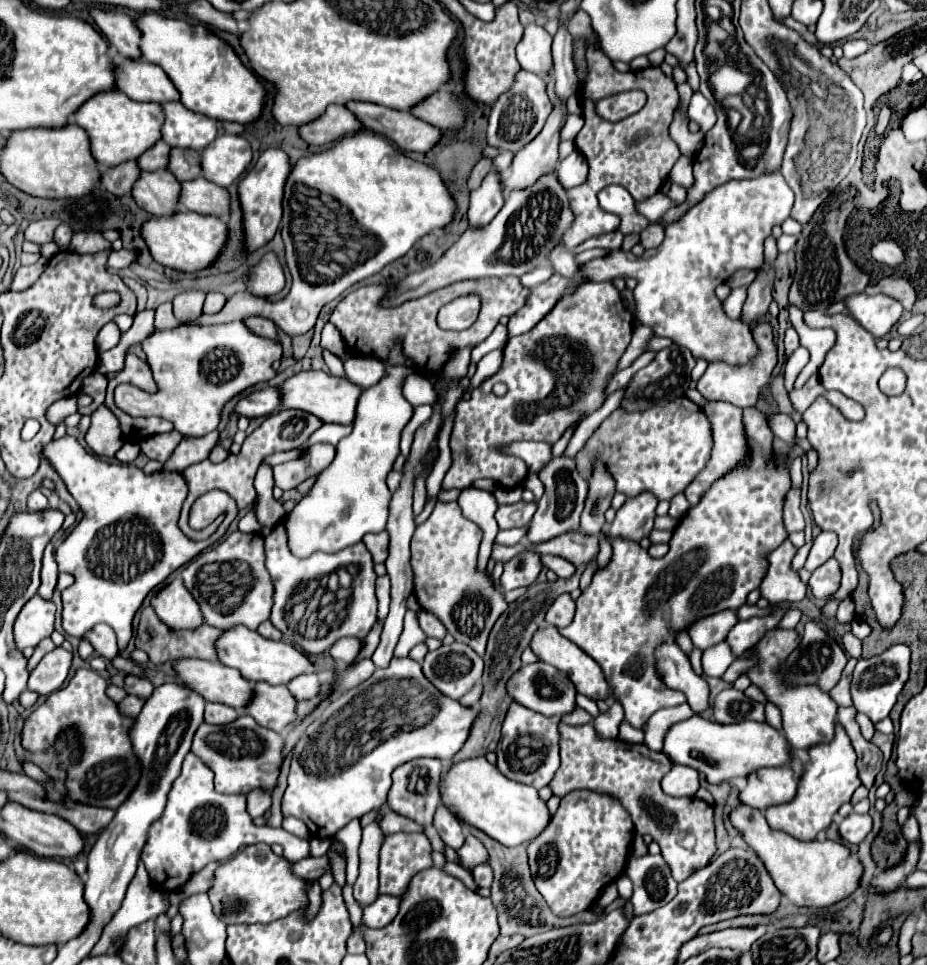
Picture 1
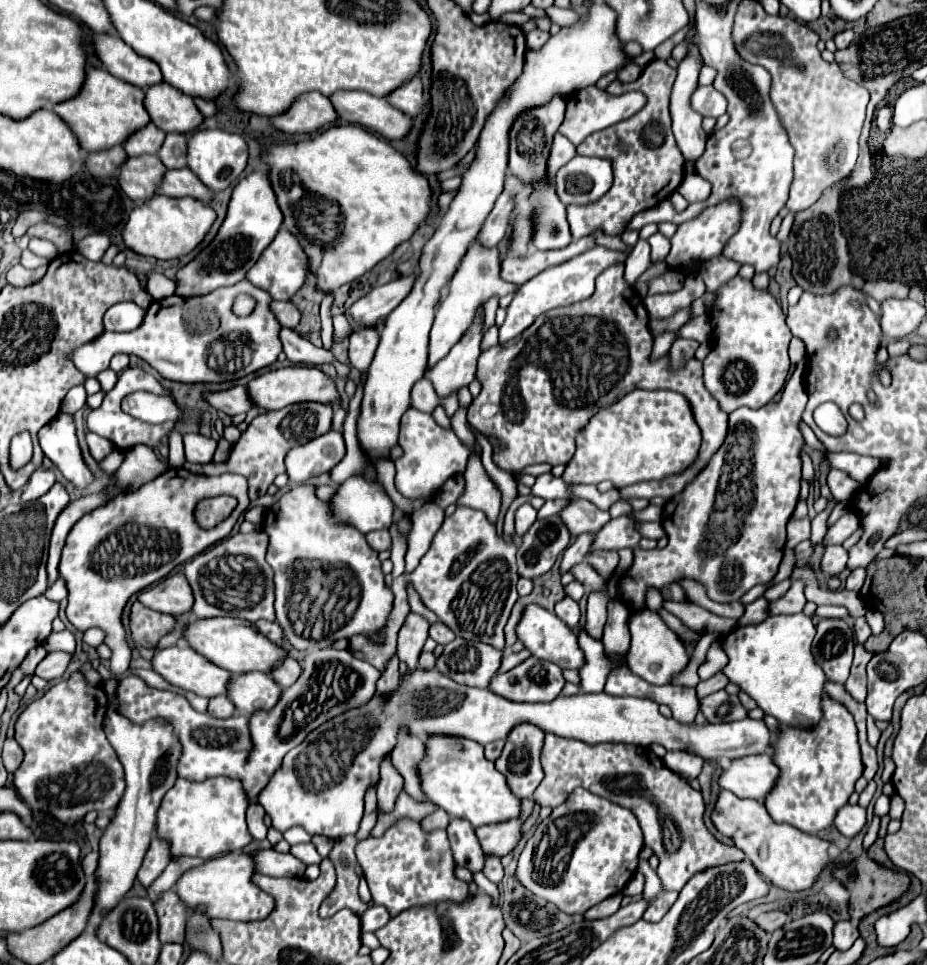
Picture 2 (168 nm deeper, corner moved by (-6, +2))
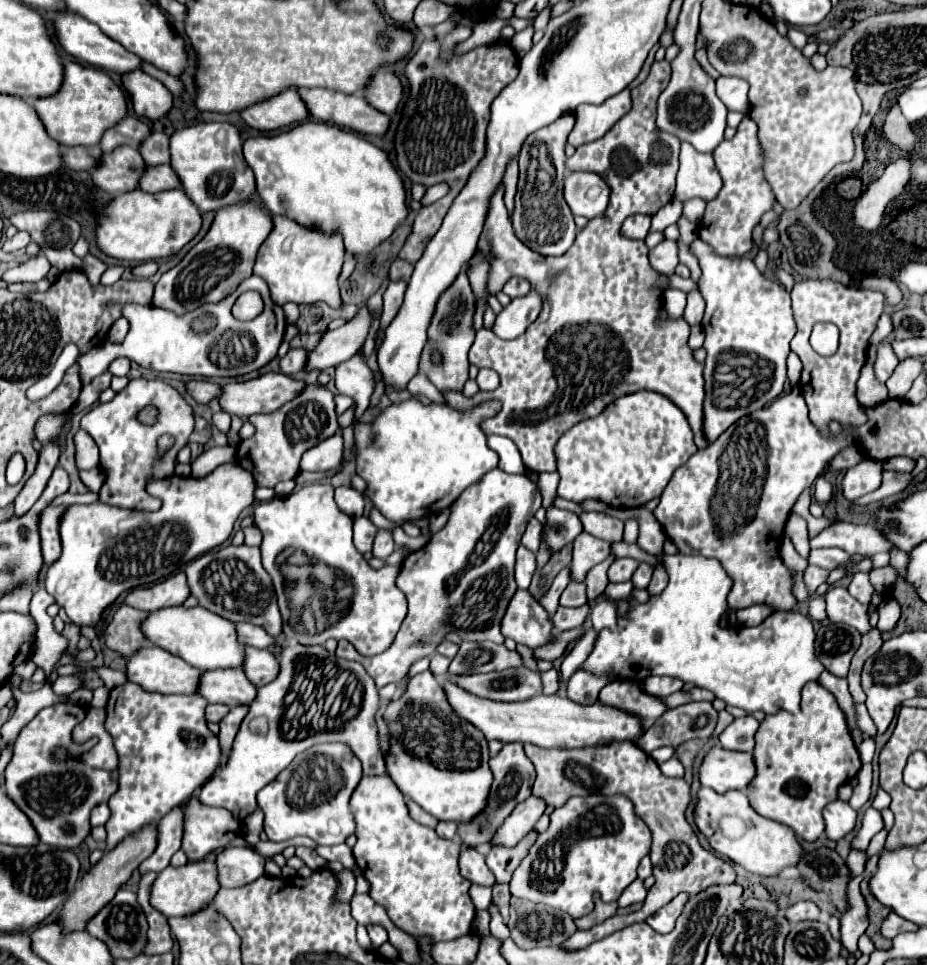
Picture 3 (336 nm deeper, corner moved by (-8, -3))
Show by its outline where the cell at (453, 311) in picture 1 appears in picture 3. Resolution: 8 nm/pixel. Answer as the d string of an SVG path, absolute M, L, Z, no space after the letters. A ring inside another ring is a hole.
M412 396L400 404L388 406L372 424L356 424L354 436L358 442L358 476L368 482L366 496L374 502L374 506L392 522L420 520L432 512L432 506L446 504L448 508L456 498L472 484L480 482L480 478L498 468L498 454L488 448L486 434L480 430L480 420L496 414L500 410L498 402L480 404L472 412L460 414L452 410L448 404L422 404L420 398Z

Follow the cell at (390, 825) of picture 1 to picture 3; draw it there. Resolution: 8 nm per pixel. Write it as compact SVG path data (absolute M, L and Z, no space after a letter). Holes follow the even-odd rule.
M440 820L438 826L436 826L436 832L438 832L438 836L442 836L442 838L456 838L456 834L458 834L458 824L456 824L456 822L444 822L444 820Z

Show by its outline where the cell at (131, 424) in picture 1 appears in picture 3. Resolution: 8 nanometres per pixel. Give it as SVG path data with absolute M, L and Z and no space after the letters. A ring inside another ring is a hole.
M134 378L110 402L98 404L88 414L84 414L82 430L86 430L98 444L100 464L108 476L100 490L100 502L120 506L120 508L130 508L130 510L154 512L162 506L162 502L152 498L146 492L146 484L148 480L160 480L172 476L176 466L176 454L180 448L186 446L188 436L194 430L194 416L192 416L192 408L186 404L182 394L170 384L162 380ZM146 404L154 404L160 410L160 418L166 422L156 422L156 426L144 426L136 422L138 410ZM164 434L174 436L174 444L164 452L164 456L160 456L158 438Z

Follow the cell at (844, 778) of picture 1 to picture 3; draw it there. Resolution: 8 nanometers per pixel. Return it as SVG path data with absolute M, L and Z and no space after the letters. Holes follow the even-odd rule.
M810 682L802 690L802 716L792 714L770 714L764 718L756 732L756 748L754 748L754 762L756 762L756 778L748 786L748 798L756 812L764 818L790 826L800 840L814 842L824 834L824 818L822 810L826 804L838 800L838 788L850 782L862 762L854 740L850 736L850 728L846 724L846 716L840 710L836 698L822 688L818 682Z

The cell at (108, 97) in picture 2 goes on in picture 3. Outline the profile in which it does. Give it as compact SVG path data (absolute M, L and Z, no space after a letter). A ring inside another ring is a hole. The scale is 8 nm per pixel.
M66 62L64 86L52 98L38 98L34 102L40 120L48 134L62 146L98 146L104 132L128 116L128 98L124 88L112 80L104 70L84 66L80 62Z

